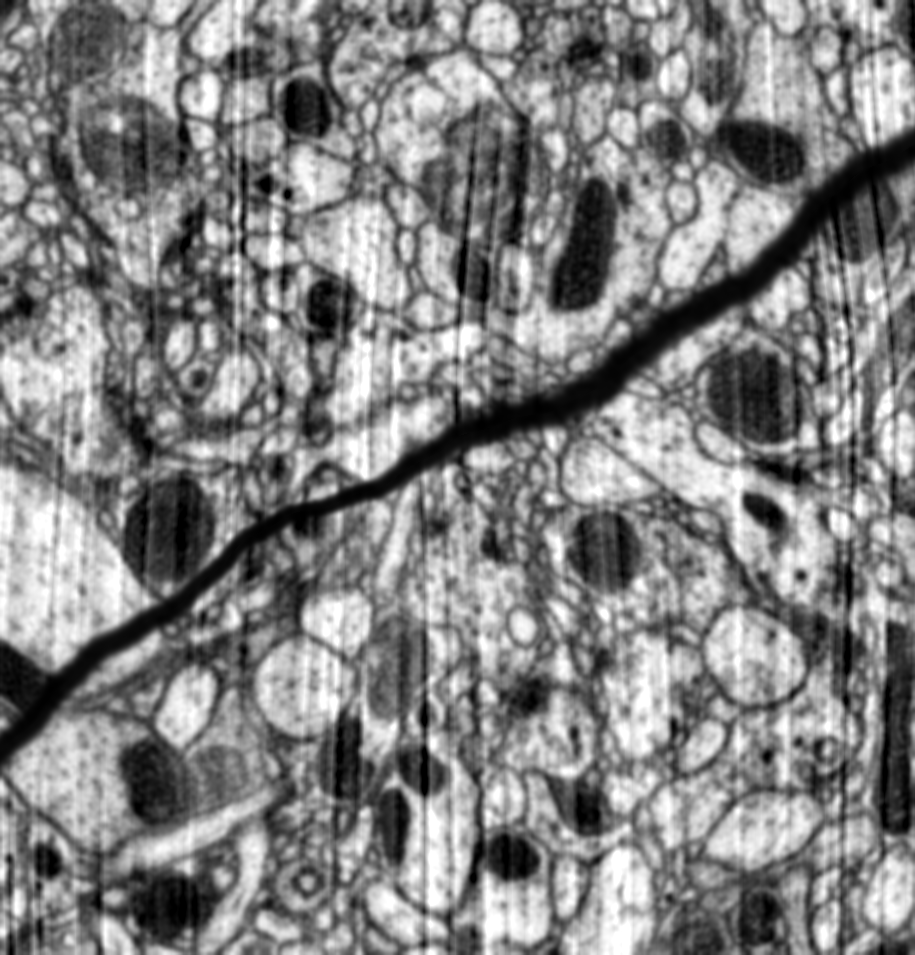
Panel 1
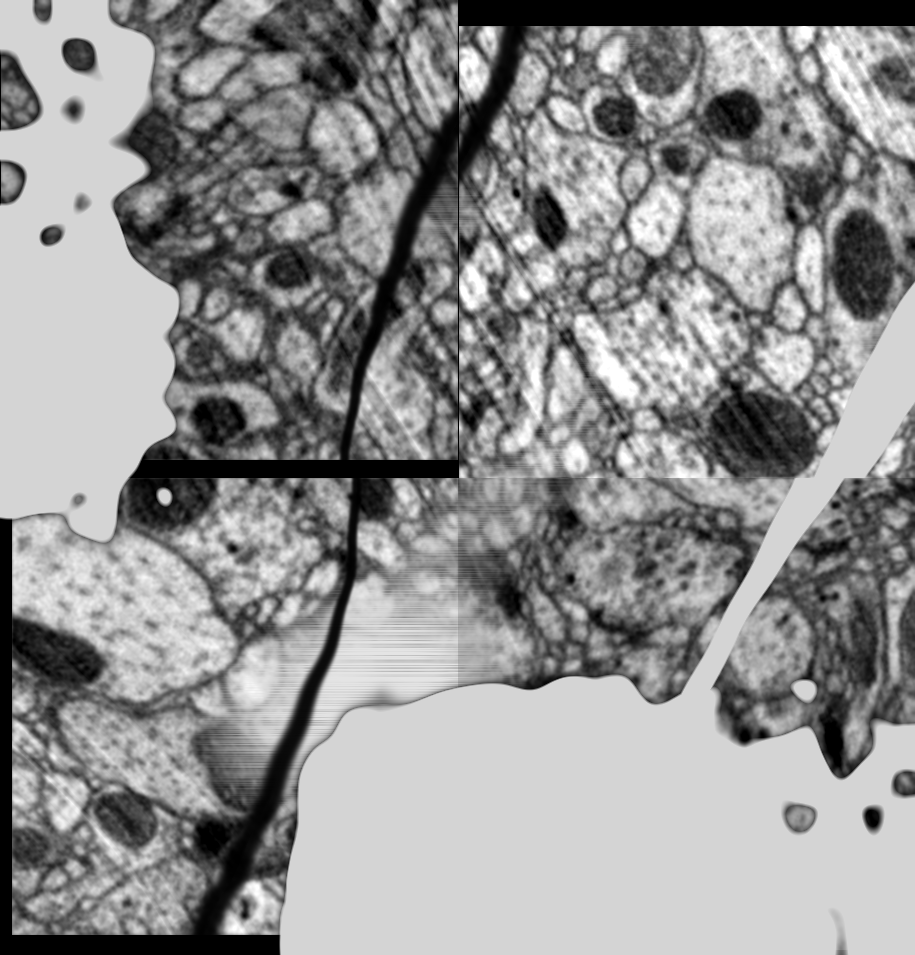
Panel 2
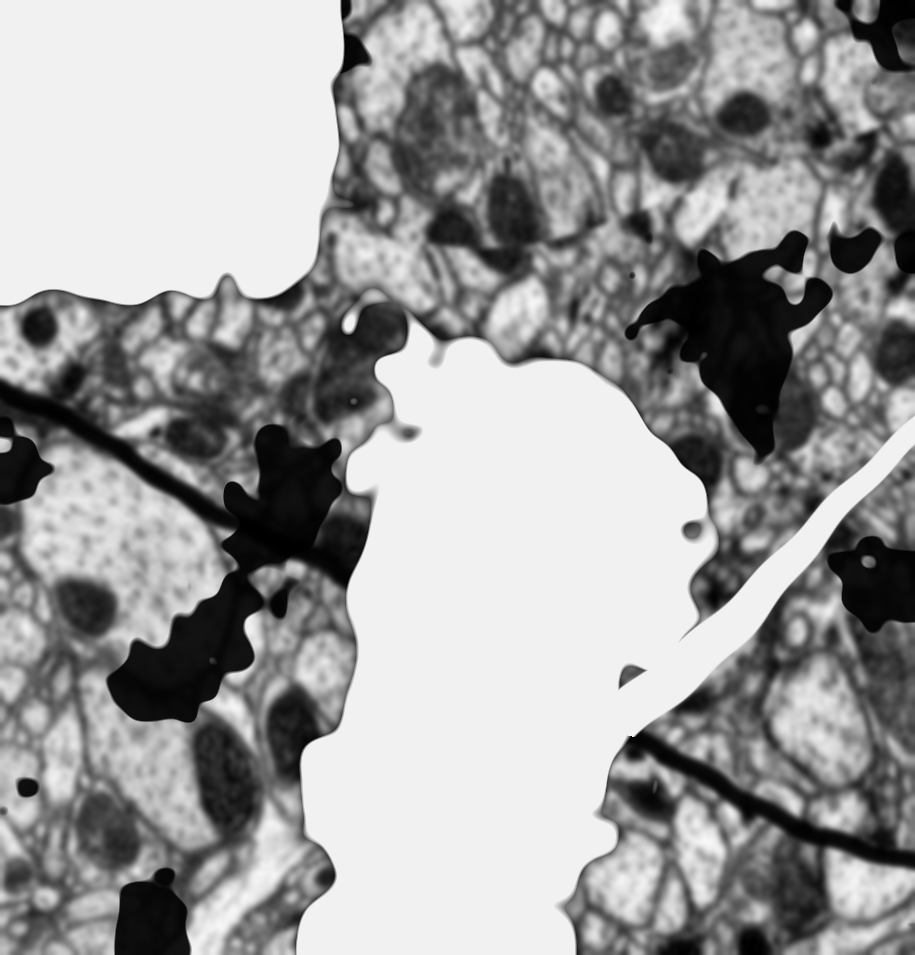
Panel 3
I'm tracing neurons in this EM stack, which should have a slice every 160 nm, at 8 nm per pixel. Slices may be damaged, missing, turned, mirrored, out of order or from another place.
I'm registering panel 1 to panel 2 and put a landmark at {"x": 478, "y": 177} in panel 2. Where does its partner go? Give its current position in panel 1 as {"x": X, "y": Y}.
{"x": 526, "y": 201}

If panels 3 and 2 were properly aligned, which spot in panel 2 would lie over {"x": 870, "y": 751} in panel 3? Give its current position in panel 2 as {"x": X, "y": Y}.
{"x": 814, "y": 664}

